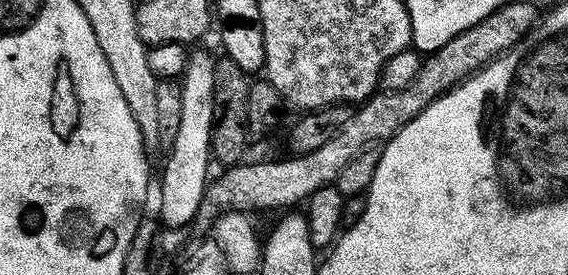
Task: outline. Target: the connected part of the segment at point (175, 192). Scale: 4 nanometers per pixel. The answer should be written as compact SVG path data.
M193 52L188 58L188 66L184 68L184 75L179 82L182 95L182 123L178 123L178 135L174 143L167 150L168 158L164 161L164 174L160 177L160 217L165 226L180 229L188 225L196 216L206 201L206 190L210 184L208 177L208 161L213 160L212 155L212 112L214 111L214 71L216 61L208 53Z

